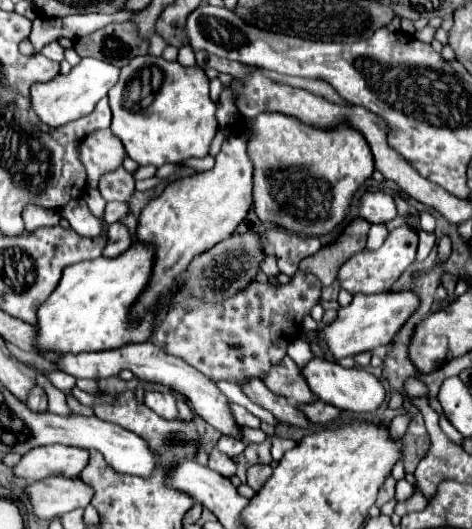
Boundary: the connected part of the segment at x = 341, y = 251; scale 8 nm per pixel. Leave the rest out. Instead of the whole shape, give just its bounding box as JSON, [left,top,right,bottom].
[300,218,370,288]

